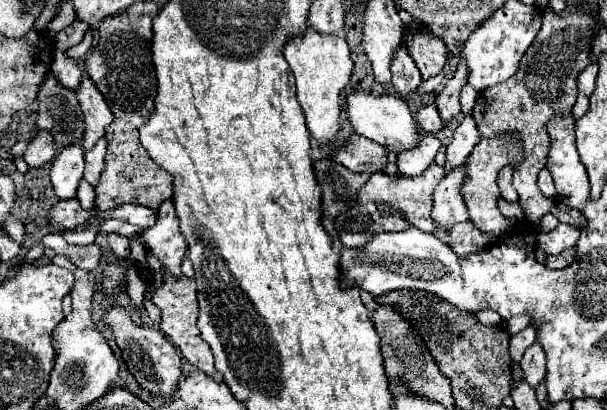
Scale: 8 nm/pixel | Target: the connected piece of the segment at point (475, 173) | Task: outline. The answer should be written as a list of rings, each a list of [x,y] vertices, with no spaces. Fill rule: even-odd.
[[[503,133],[499,137],[491,137],[491,139],[481,139],[479,145],[471,151],[471,155],[467,157],[465,165],[467,165],[467,183],[463,185],[463,197],[467,199],[467,207],[469,207],[469,215],[471,221],[475,223],[475,227],[479,227],[481,231],[493,233],[493,235],[505,235],[507,231],[511,231],[515,224],[512,220],[504,217],[498,208],[498,200],[501,195],[498,192],[498,186],[495,186],[495,179],[501,167],[509,165],[515,167],[523,161],[523,145],[521,145],[521,137],[515,133]]]

